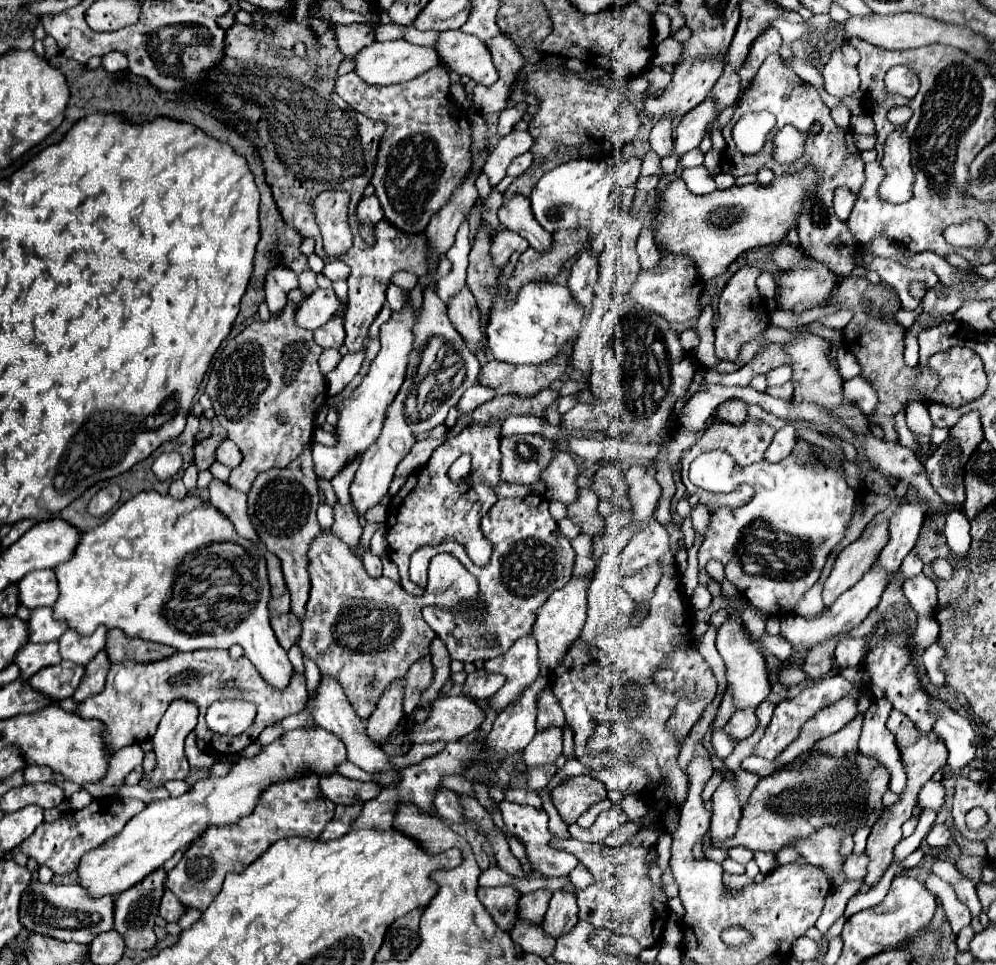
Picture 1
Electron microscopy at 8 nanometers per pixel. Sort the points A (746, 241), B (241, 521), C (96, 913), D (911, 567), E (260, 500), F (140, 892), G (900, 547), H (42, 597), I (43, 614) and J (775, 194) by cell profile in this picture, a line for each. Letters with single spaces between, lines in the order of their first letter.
A J
B
C
D
E
F
G
H
I

